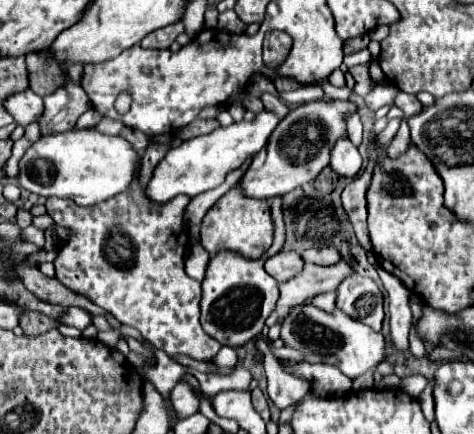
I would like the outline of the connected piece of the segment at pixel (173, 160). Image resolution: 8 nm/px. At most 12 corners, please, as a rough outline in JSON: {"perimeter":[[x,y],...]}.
{"perimeter":[[264,110],[170,148],[146,198],[220,186],[280,120]]}

